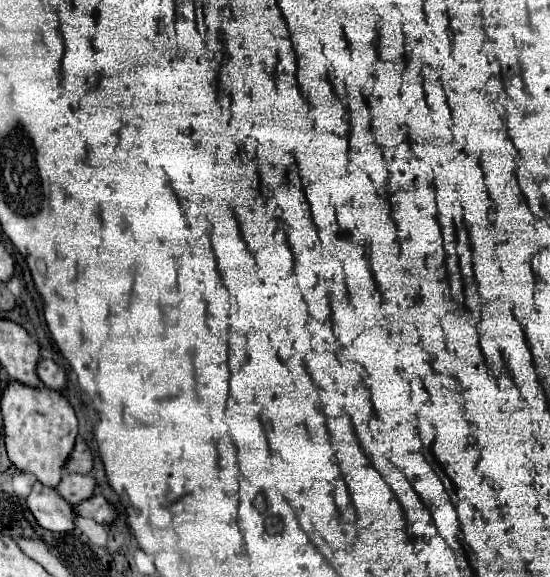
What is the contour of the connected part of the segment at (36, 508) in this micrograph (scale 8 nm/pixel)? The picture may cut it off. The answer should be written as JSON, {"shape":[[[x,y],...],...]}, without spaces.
{"shape":[[[34,482],[30,494],[26,496],[26,506],[42,528],[48,528],[54,532],[72,532],[74,530],[72,506],[68,502],[64,502],[54,488]]]}

